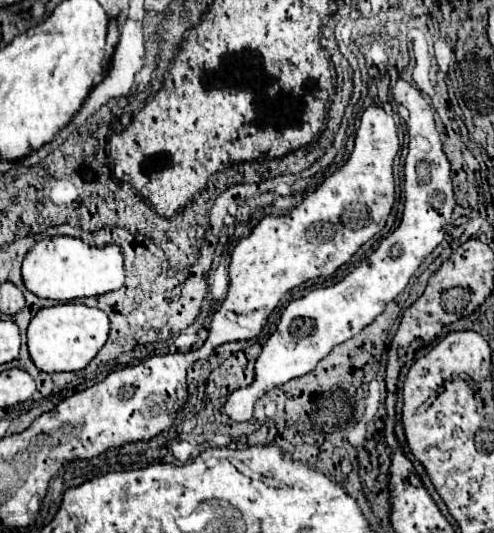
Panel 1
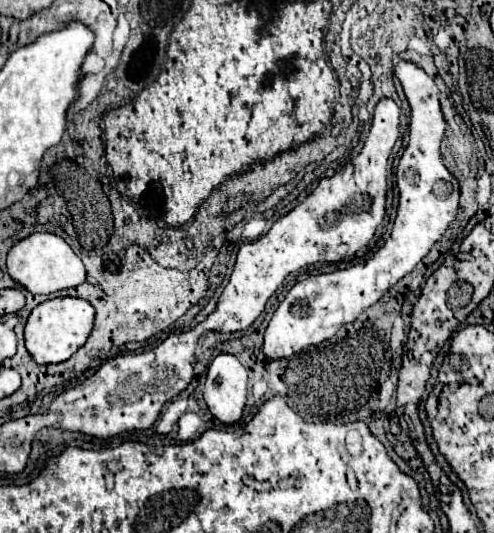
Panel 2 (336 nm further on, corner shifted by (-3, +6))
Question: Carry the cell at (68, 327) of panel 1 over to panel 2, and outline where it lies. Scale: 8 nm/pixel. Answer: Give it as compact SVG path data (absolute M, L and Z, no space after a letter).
M54 297L36 305L28 317L24 339L36 363L62 363L72 357L88 339L94 325L94 307L78 297Z

